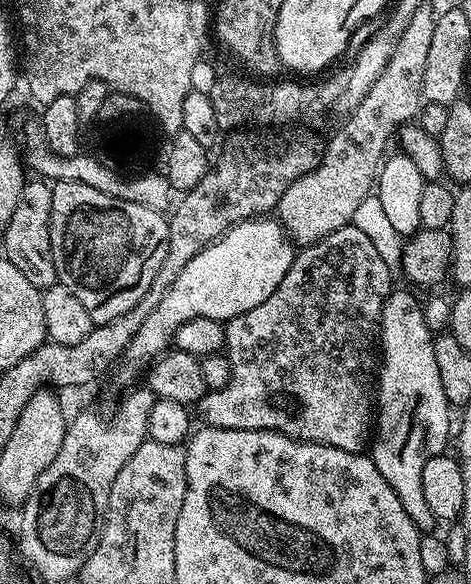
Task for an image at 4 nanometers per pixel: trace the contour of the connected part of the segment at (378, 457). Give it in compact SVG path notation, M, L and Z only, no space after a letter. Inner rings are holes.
M392 289L385 300L381 320L379 321L378 345L381 347L381 365L377 370L377 421L373 426L373 441L369 446L369 456L377 464L377 472L385 476L389 488L397 492L397 500L409 512L409 520L427 532L436 525L433 512L429 512L429 504L425 501L425 491L421 488L421 472L425 463L448 449L447 437L453 434L452 407L445 396L445 388L441 388L441 375L437 372L437 360L433 356L433 333L426 326L423 306L407 290Z

